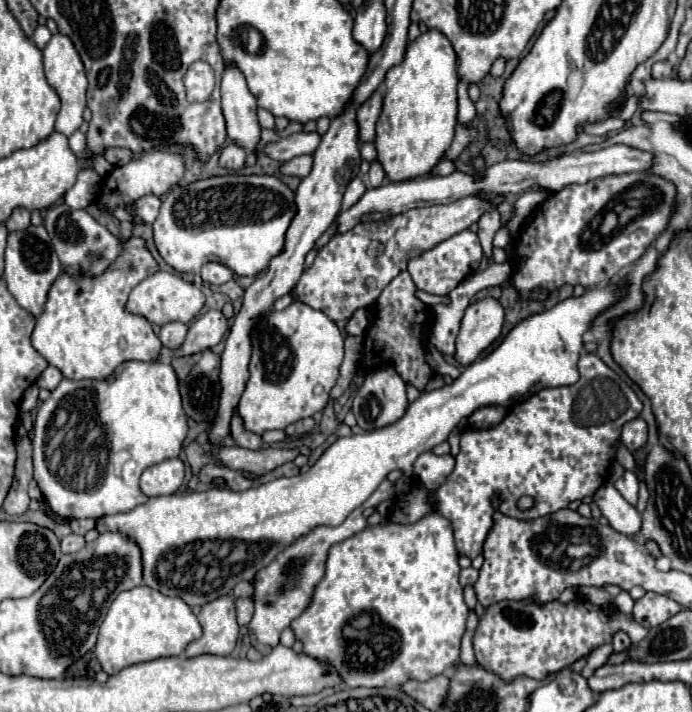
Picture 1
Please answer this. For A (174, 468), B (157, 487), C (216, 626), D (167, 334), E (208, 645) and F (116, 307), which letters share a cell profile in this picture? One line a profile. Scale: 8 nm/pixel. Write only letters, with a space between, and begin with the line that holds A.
A B
C E
D
F

